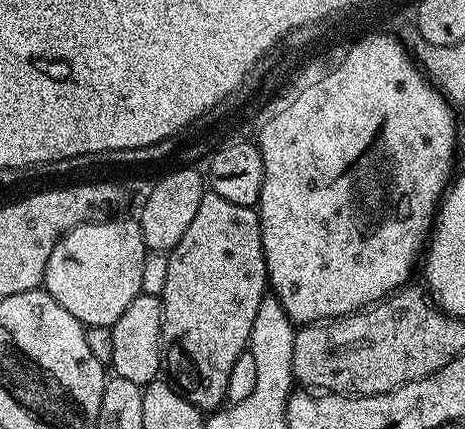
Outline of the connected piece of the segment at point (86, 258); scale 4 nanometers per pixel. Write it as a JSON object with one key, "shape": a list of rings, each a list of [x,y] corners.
{"shape":[[[137,217],[114,218],[85,222],[68,231],[52,248],[44,279],[47,294],[72,312],[83,326],[113,326],[124,308],[142,293],[140,275],[148,253],[142,235],[142,223]]]}

